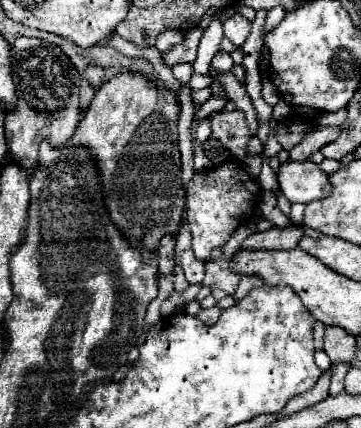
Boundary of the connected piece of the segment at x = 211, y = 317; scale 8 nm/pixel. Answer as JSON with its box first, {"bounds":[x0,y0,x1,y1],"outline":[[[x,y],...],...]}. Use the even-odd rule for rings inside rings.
{"bounds":[200,307,220,325],"outline":[[[210,307],[210,309],[200,309],[200,321],[206,325],[214,325],[220,317],[220,307]]]}

